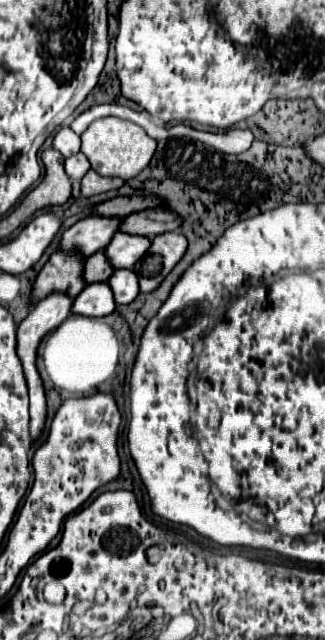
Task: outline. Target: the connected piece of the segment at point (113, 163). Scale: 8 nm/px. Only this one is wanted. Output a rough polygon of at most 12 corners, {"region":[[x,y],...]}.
{"region":[[102,117],[82,153],[106,177],[136,177],[156,141],[142,127]]}

